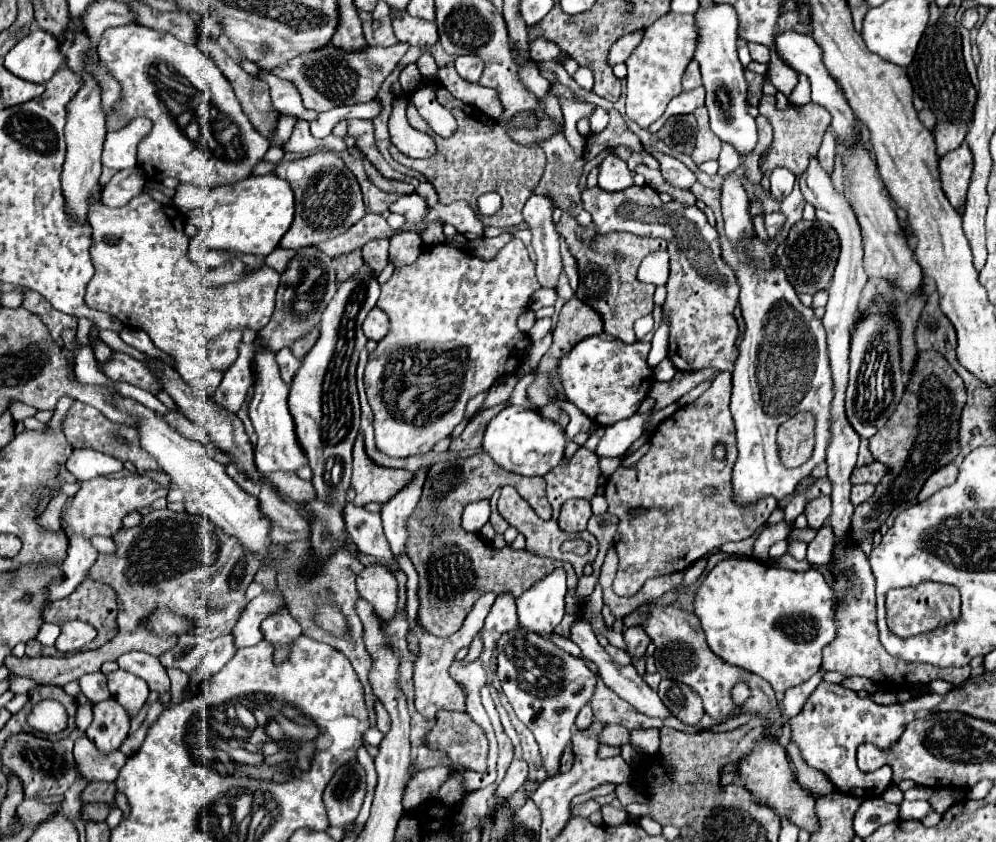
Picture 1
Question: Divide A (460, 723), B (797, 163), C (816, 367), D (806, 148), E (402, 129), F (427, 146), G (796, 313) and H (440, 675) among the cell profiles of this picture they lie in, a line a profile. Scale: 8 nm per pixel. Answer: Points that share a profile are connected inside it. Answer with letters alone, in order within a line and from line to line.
A
B D
C G
E F
H

